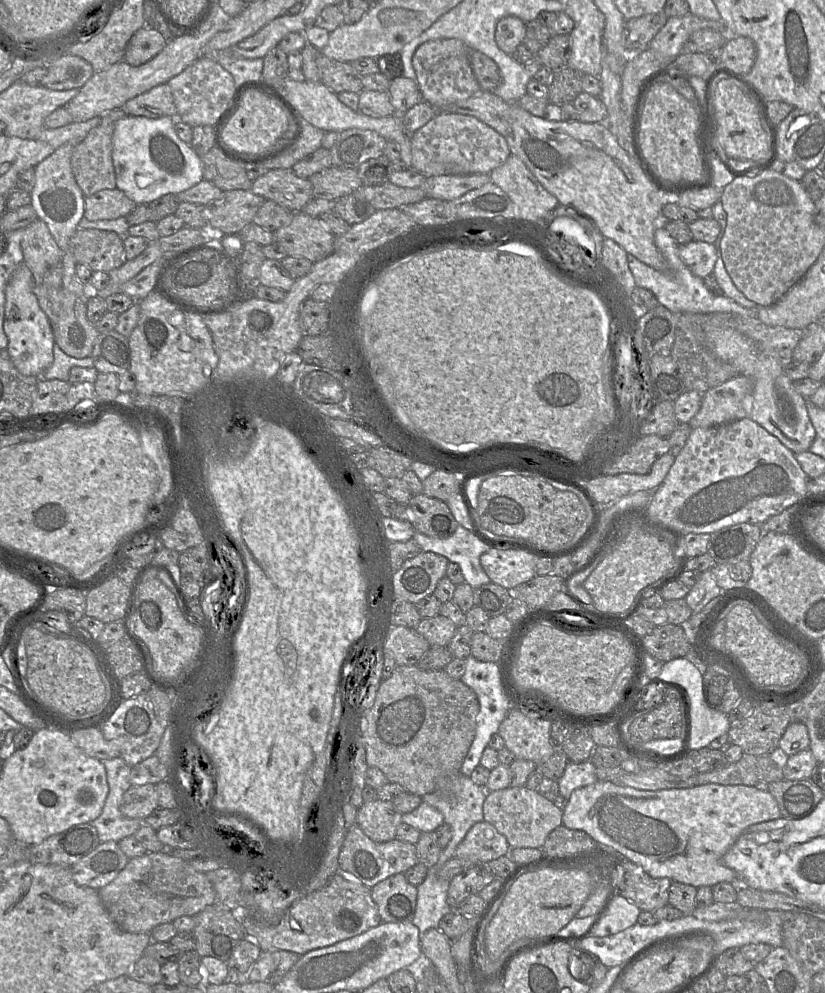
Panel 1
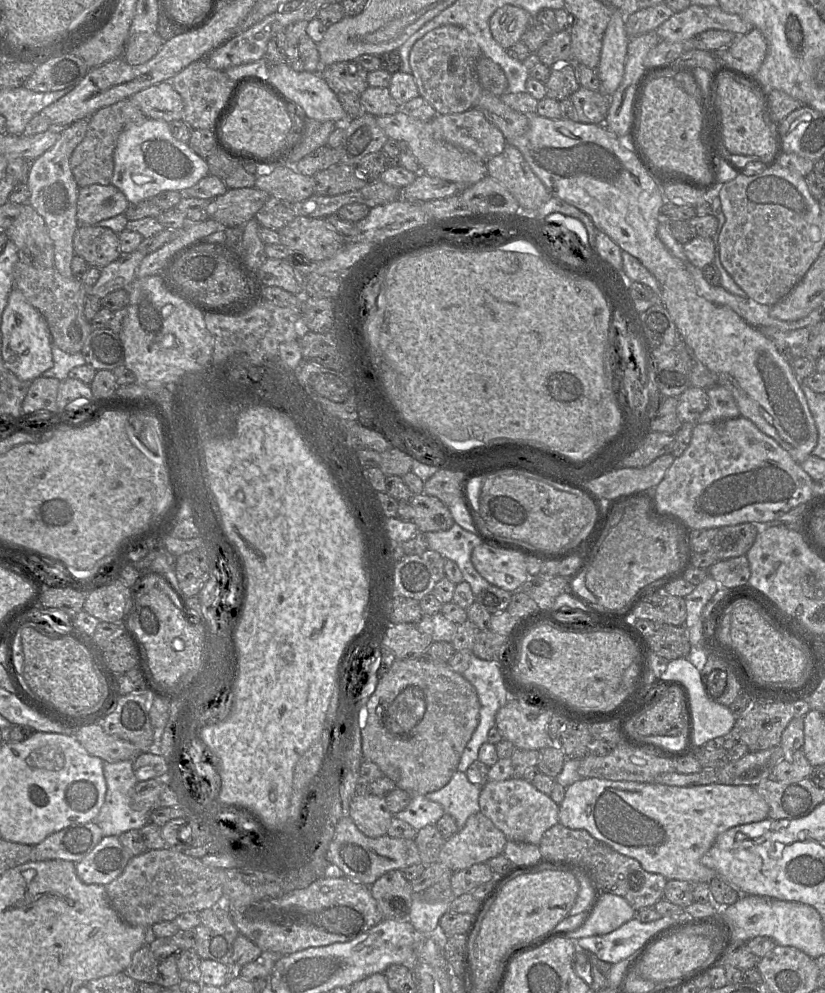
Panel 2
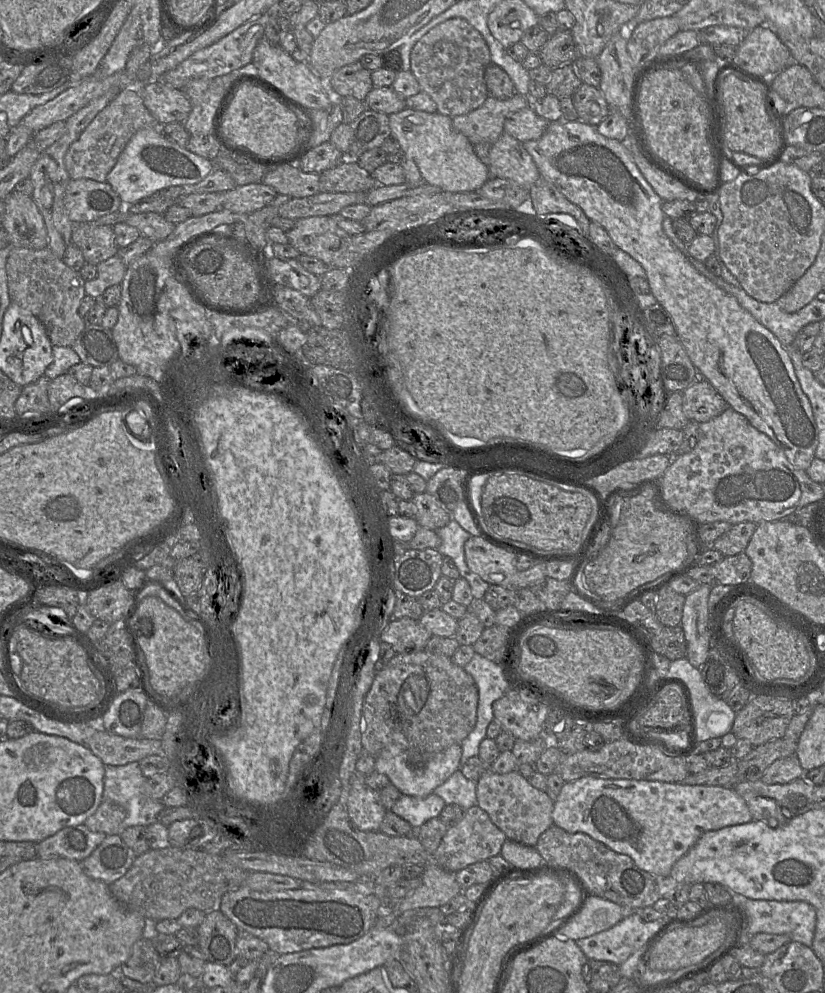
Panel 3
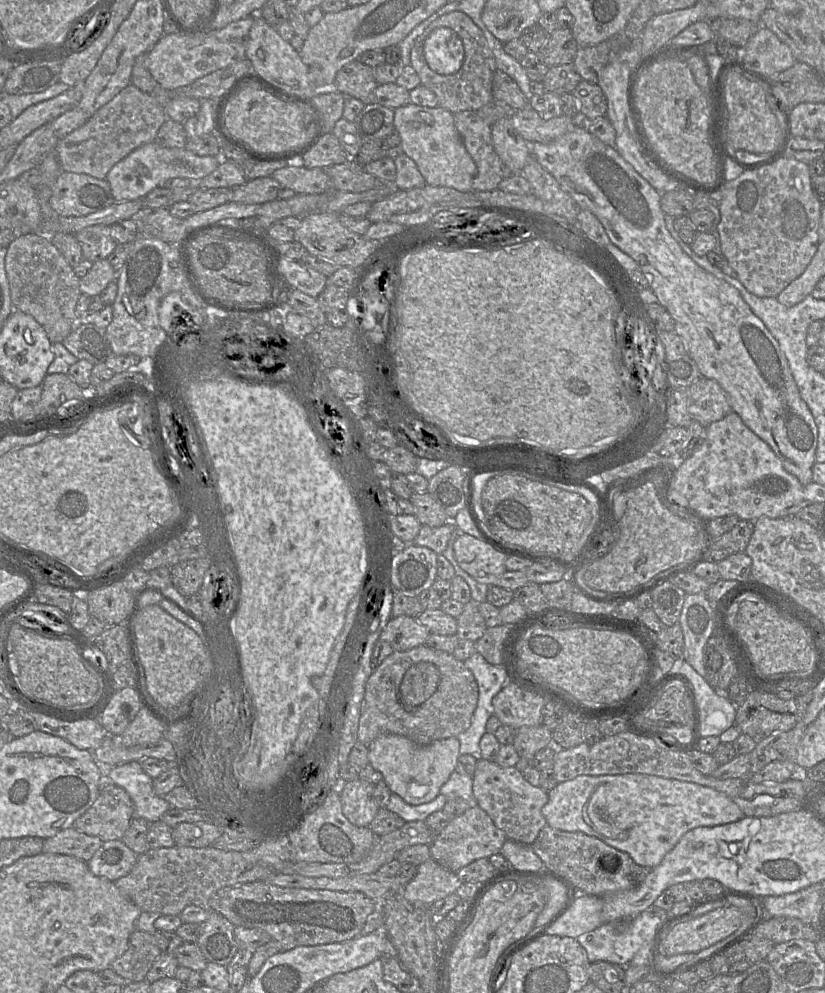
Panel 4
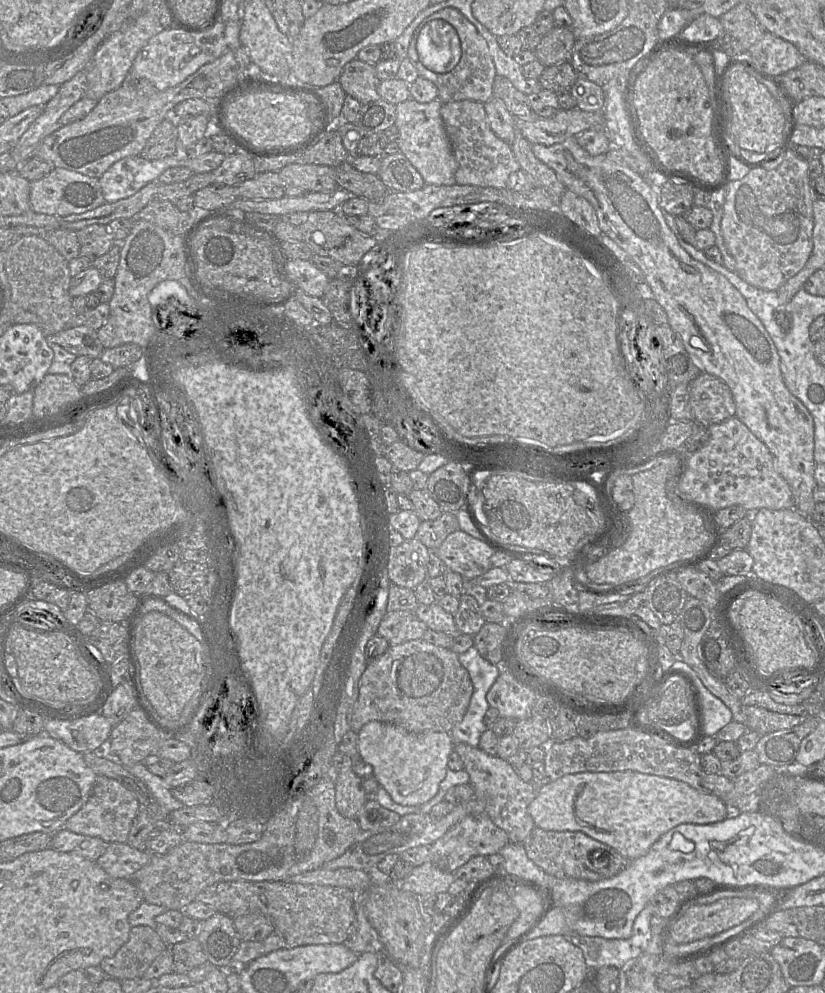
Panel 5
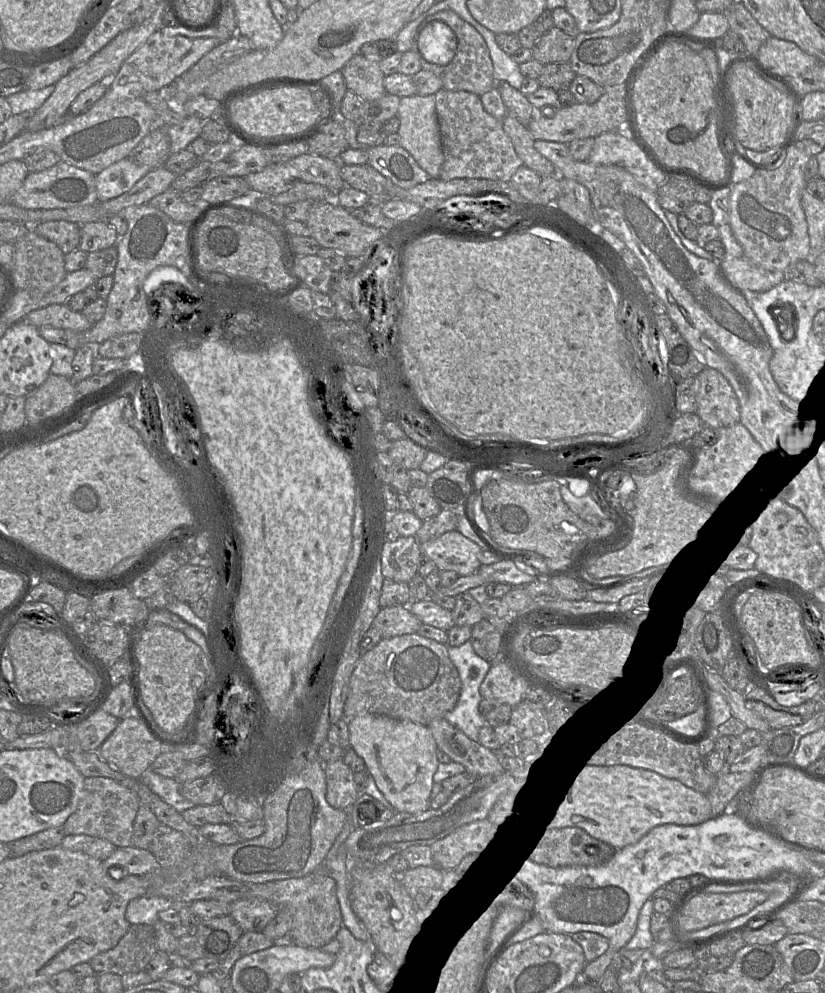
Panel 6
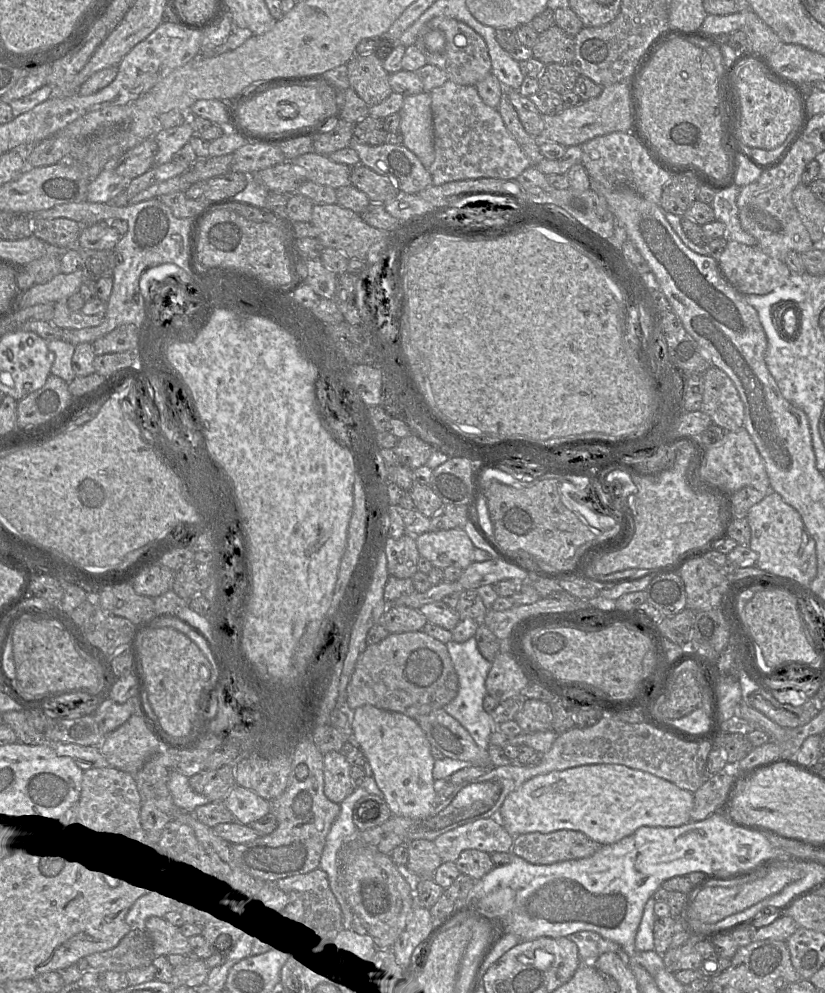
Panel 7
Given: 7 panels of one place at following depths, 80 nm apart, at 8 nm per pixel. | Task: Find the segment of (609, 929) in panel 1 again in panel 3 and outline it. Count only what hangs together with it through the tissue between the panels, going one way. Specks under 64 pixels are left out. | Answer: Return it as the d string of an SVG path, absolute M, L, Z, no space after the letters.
M588 895L583 908L572 915L564 927L556 932L558 939L569 938L574 941L605 931L627 916L627 910L620 905Z

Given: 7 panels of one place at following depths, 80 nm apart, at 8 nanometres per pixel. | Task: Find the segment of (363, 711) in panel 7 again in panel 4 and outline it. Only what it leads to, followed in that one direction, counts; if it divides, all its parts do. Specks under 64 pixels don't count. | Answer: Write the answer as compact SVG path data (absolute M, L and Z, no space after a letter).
M382 734L368 746L369 763L382 774L391 792L410 805L428 803L440 794L442 785L455 771L459 755L460 743L457 737L418 745L401 735Z

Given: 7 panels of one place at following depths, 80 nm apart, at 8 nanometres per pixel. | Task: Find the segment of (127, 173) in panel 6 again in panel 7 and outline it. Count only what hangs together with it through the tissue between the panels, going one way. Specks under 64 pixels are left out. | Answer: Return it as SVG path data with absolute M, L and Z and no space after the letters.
M112 168L103 169L99 175L90 179L86 201L108 203L126 190L132 179L116 174Z

